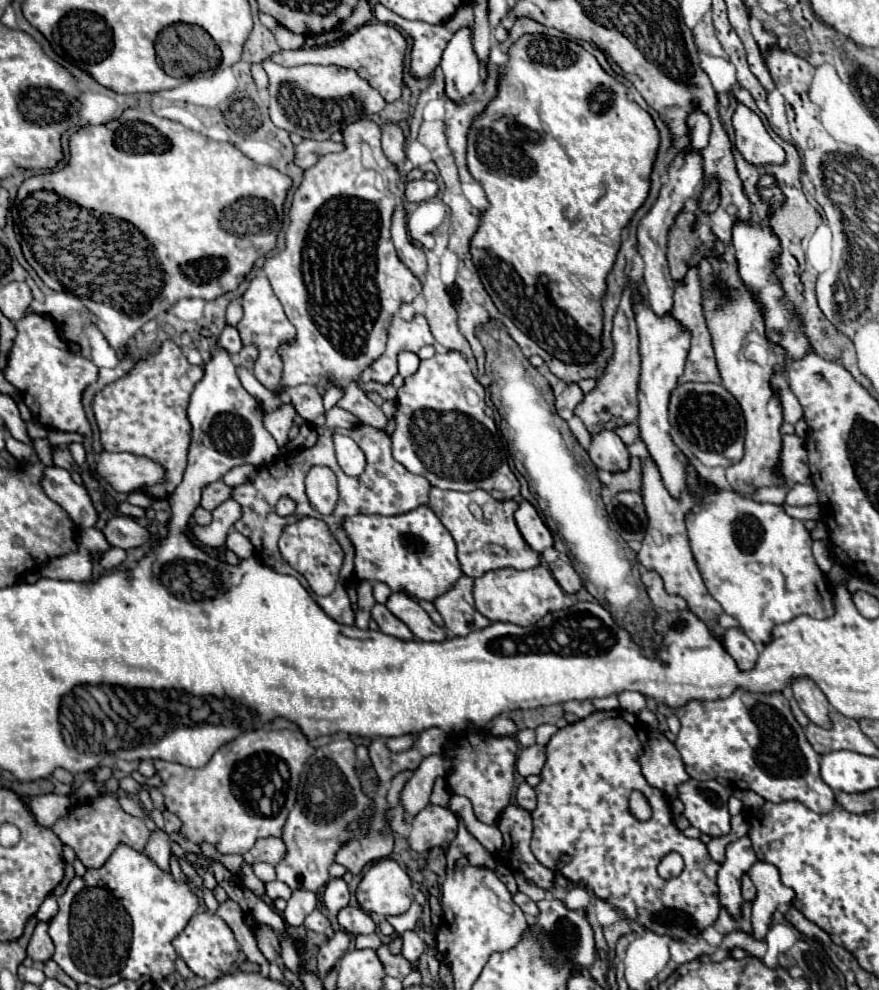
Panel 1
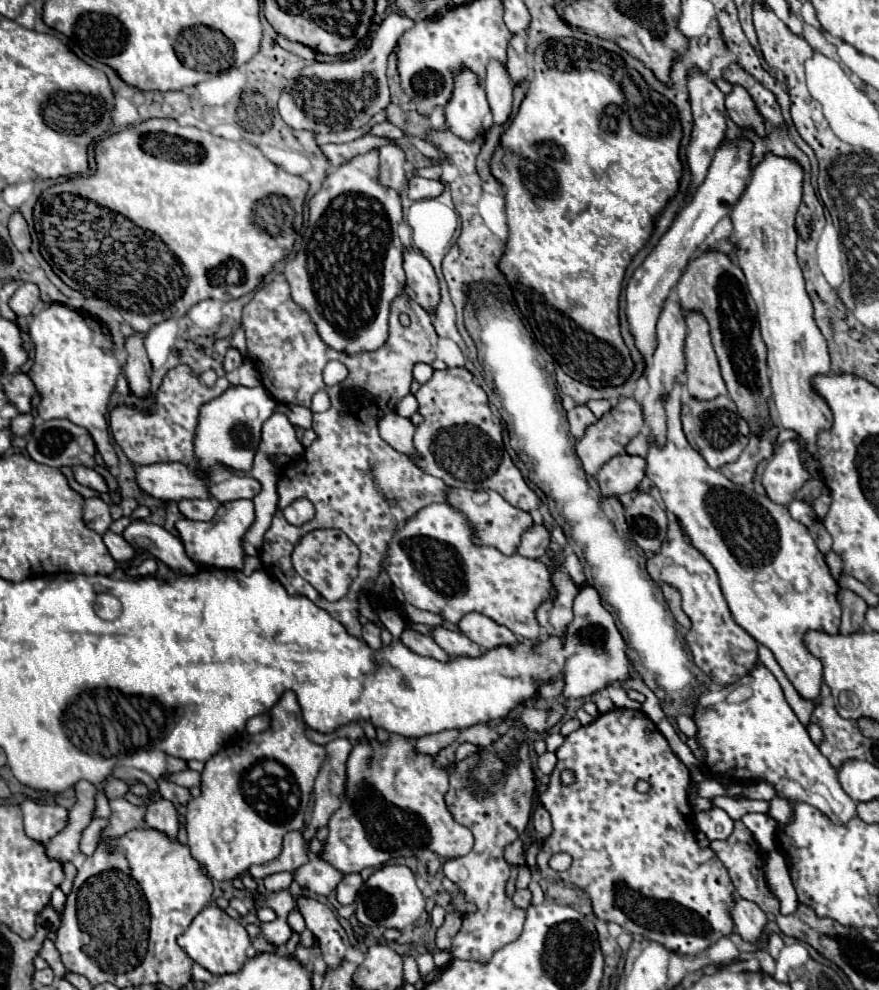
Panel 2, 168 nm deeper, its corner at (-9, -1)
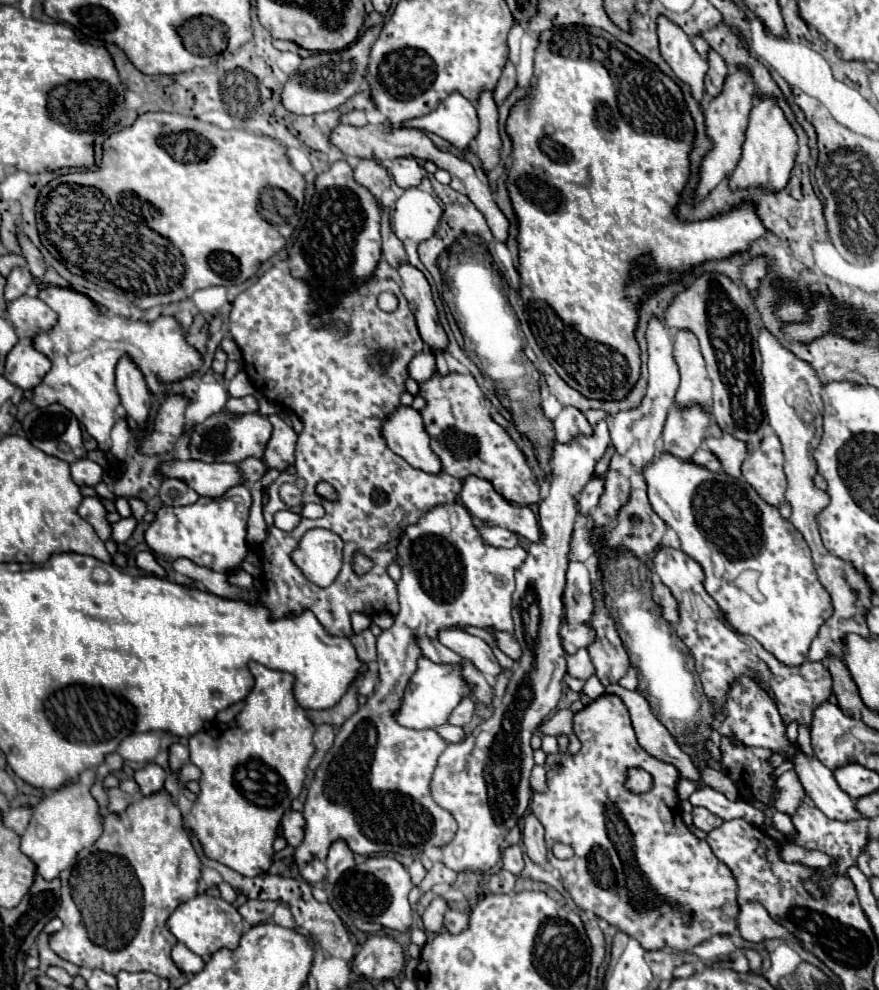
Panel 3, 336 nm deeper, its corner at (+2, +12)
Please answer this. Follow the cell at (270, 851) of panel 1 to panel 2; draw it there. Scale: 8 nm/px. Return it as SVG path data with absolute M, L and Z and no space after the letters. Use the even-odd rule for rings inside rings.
M291 831L283 839L283 851L281 851L279 859L275 859L263 867L251 867L249 873L255 879L263 879L263 877L267 877L271 873L279 873L279 871L291 871L293 873L295 869L299 869L307 861L309 861L309 857L307 857L303 831Z

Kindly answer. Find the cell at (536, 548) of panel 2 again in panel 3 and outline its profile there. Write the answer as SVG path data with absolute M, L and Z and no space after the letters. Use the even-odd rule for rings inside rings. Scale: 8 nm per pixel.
M482 526L480 528L480 534L484 538L486 544L492 544L492 546L502 546L502 548L512 548L512 546L518 546L518 534L506 530L506 528L498 528L498 526Z

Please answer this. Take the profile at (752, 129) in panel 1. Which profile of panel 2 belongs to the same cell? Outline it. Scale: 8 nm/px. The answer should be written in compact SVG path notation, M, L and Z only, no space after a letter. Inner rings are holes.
M733 85L733 91L725 97L727 115L741 129L755 129L763 135L763 123L759 123L759 115L755 115L755 103L751 103L749 93L741 85Z

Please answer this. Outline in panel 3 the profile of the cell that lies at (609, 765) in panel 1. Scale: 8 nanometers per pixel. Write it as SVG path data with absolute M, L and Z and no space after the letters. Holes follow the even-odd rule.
M604 694L600 696L598 700L590 702L588 706L584 706L584 710L576 712L574 714L574 720L572 720L572 730L574 734L580 738L582 742L582 750L576 754L576 756L566 756L566 750L568 750L568 736L566 734L560 734L558 736L558 752L556 754L548 754L546 756L546 786L548 790L546 792L534 792L532 794L532 800L530 800L530 810L538 816L538 820L542 822L544 830L546 830L546 846L548 846L548 862L558 868L558 872L562 874L562 882L564 886L568 888L572 900L582 908L582 910L592 910L596 916L604 918L608 924L620 928L622 932L626 932L628 936L634 936L646 950L660 950L660 948L676 948L676 950L690 950L694 948L696 944L712 938L714 934L732 934L736 930L736 914L738 914L738 902L736 902L736 882L734 882L734 876L730 872L730 868L726 864L722 864L710 850L708 842L706 840L700 840L698 836L694 836L688 826L682 822L682 806L680 804L680 798L678 798L678 792L676 792L676 784L680 780L680 774L678 770L668 764L668 762L660 762L658 758L652 758L648 752L642 750L642 746L636 742L636 732L632 730L632 720L630 720L630 714L628 714L628 708L624 706L624 702L614 696L614 694ZM554 764L562 764L562 770L556 772L554 770ZM630 768L642 768L646 770L648 774L652 774L654 778L654 784L648 792L642 792L642 794L634 794L630 792L624 784L626 784L626 774ZM616 826L620 826L626 834L628 834L628 850L624 850L624 846L618 848L618 844L614 842L614 836L612 836L612 828L616 830ZM556 842L562 842L566 846L572 846L574 850L574 856L568 858L568 860L558 860L550 850ZM624 852L624 856L622 856Z

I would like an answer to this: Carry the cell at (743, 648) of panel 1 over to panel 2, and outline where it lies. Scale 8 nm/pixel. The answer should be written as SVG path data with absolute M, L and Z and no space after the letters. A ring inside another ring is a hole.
M759 663L751 675L745 675L731 687L703 693L697 703L695 723L699 727L697 741L707 751L707 763L713 767L713 773L725 775L733 783L753 777L769 781L775 785L779 797L793 803L809 803L823 811L835 825L845 825L857 815L857 803L843 791L837 769L809 739L807 729L787 705L777 679L765 665ZM739 685L749 685L753 695L735 705L727 703L727 695Z

